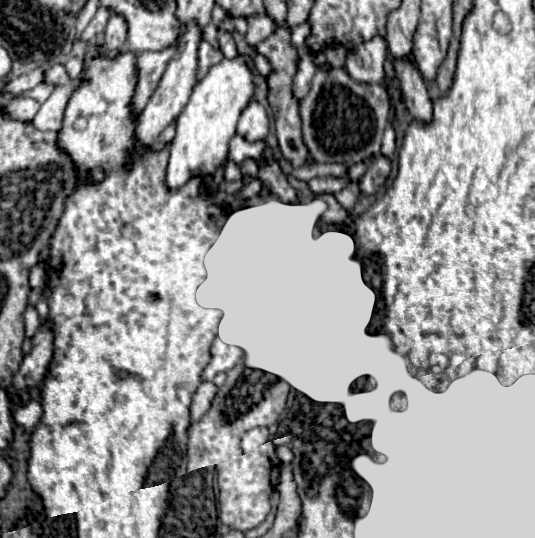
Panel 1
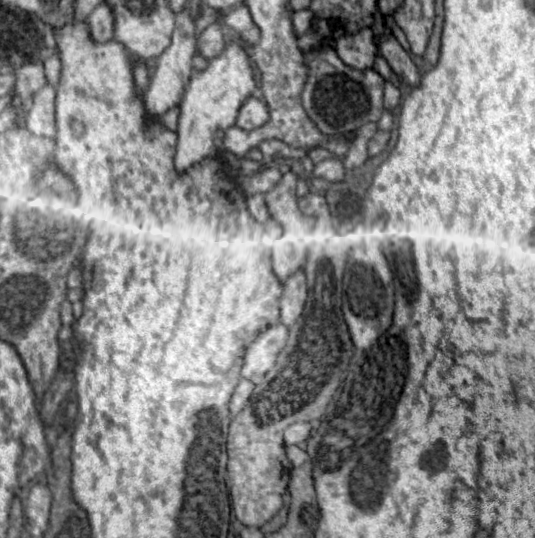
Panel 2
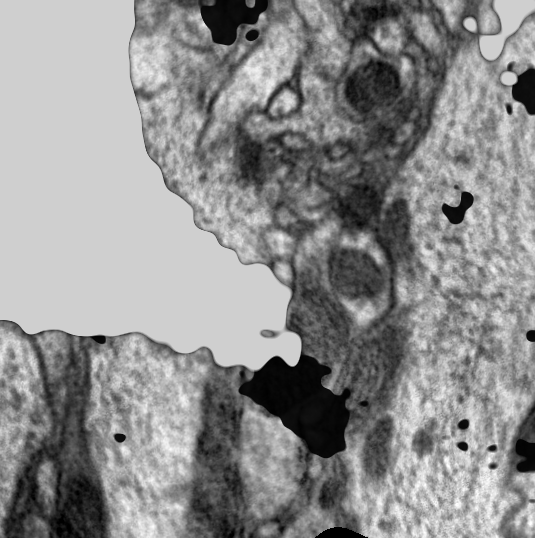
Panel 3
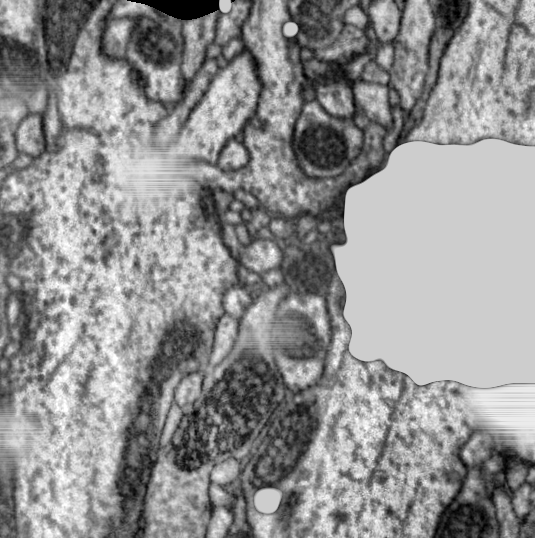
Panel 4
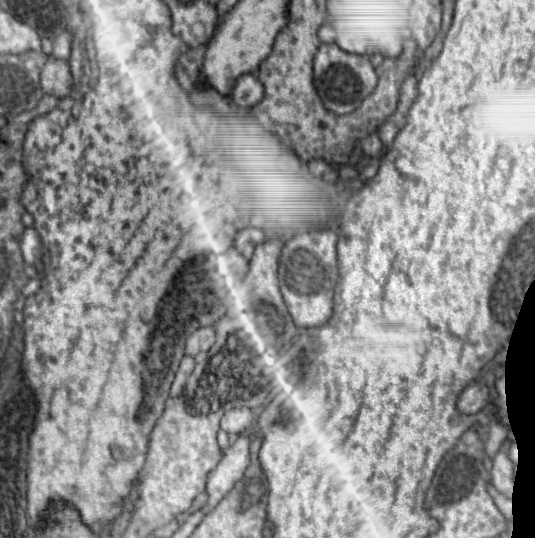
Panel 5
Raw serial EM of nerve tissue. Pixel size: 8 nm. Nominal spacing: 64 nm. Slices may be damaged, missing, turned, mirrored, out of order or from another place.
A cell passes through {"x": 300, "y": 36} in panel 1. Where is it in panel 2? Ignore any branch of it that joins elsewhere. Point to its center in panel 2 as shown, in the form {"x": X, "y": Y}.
{"x": 302, "y": 19}

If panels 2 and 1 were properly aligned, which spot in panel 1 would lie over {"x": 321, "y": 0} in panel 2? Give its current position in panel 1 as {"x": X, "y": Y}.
{"x": 329, "y": 2}

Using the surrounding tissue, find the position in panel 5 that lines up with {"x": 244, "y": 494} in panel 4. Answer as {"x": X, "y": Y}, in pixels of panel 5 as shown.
{"x": 255, "y": 446}

